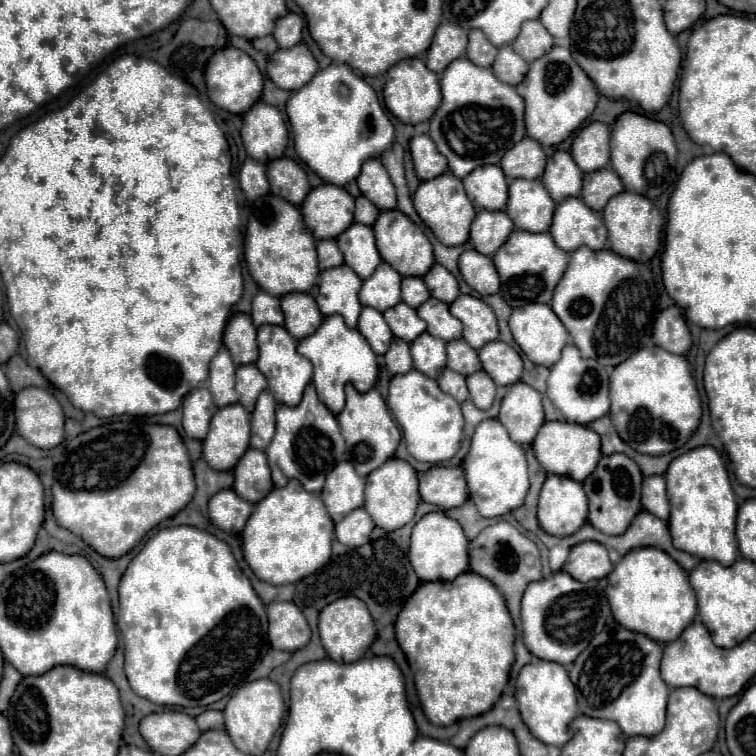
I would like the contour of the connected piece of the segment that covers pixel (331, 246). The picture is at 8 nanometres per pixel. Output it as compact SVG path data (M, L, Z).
M318 240L316 246L318 246L320 270L334 268L334 266L340 266L344 262L344 256L342 256L342 252L334 240Z

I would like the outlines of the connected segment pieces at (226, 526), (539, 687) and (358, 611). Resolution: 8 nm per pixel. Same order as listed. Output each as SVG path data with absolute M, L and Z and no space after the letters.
M220 490L208 502L208 514L212 524L230 534L242 532L248 516L252 514L252 508L252 504L240 500L240 496L236 496L236 492L232 490Z
M534 658L526 664L516 680L516 700L520 704L520 716L528 724L530 732L544 744L564 746L570 740L568 724L578 716L576 686L572 684L564 666Z
M354 596L340 598L340 600L334 600L332 604L328 604L324 608L324 612L320 612L318 628L320 628L322 646L326 648L328 656L338 664L350 664L350 662L360 660L368 652L370 644L376 638L374 620L372 620L366 604L360 598L354 598Z

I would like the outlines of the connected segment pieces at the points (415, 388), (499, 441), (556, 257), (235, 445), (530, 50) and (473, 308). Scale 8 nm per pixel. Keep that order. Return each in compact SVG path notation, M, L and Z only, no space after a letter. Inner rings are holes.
M416 370L394 376L390 380L388 408L402 428L408 452L416 460L438 464L450 460L460 450L460 442L464 436L464 416L460 404L452 400L452 396L442 392L436 380Z
M484 420L476 426L476 432L472 436L472 442L470 442L470 450L468 450L468 456L464 458L462 462L462 468L464 468L464 474L466 474L466 482L468 482L468 490L470 490L470 500L476 504L478 512L484 516L484 518L498 518L498 516L504 516L516 508L520 508L524 504L524 498L526 498L526 492L530 488L530 482L528 482L528 470L526 470L526 456L524 456L524 450L520 444L516 444L510 436L508 436L508 430L498 422L498 420Z
M514 230L512 236L508 238L508 242L504 246L500 246L500 252L496 252L494 264L496 264L496 270L500 272L500 280L502 280L500 296L512 308L526 306L532 302L548 304L552 300L552 292L554 292L560 276L564 274L564 270L568 266L568 252L560 250L554 244L550 232L532 234L532 232L524 232L524 230Z
M240 404L220 408L204 438L204 460L210 468L228 472L236 466L250 444L250 412Z
M528 20L522 24L520 36L514 40L512 48L516 54L520 54L524 60L534 62L546 52L550 52L554 46L552 34L540 24L540 20Z
M460 294L452 304L450 304L452 316L456 316L464 324L464 334L462 338L476 350L480 350L484 344L494 342L498 338L498 322L492 312L492 308L476 298L476 296L466 296Z

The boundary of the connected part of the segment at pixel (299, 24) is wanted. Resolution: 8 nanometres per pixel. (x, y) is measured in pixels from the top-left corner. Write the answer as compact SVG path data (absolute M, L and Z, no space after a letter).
M286 14L276 22L276 32L274 38L280 48L292 48L300 42L302 38L302 28L304 28L304 18L300 14Z

